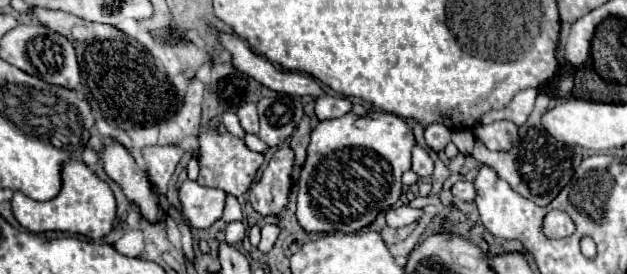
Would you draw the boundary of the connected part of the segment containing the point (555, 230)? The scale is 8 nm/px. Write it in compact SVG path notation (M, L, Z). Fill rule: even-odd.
M552 210L546 218L544 218L544 234L548 238L564 238L570 236L574 232L574 222L570 220L570 216L566 212L560 210Z

